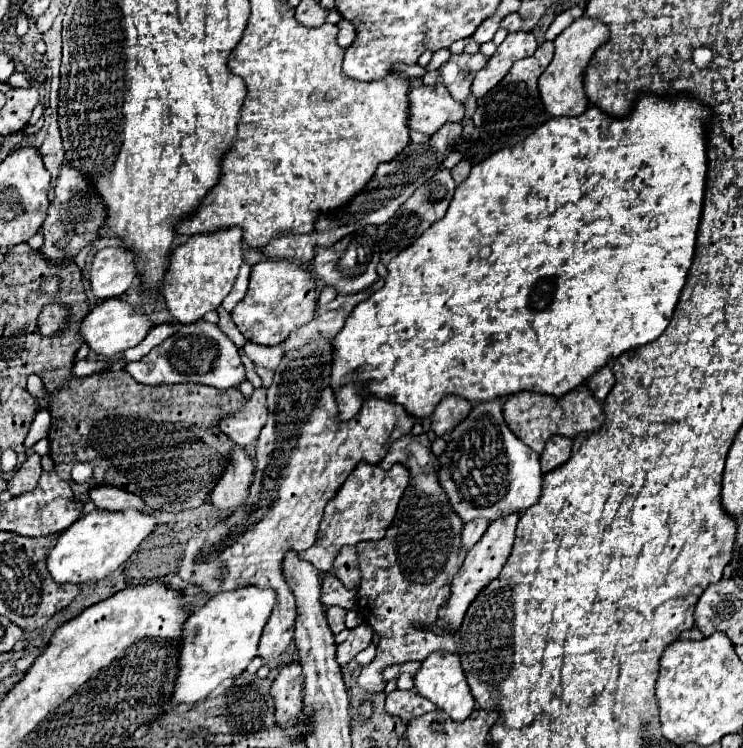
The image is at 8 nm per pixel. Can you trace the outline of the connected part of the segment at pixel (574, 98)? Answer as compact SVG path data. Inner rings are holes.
M580 16L554 40L554 58L550 66L538 78L538 90L544 104L544 110L550 116L578 116L588 108L588 98L582 86L582 72L592 58L594 50L604 44L608 38L608 28L602 22L596 22L588 16Z

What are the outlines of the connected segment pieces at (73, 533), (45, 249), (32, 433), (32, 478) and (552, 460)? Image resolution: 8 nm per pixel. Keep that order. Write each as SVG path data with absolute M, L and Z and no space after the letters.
M94 510L78 518L66 532L60 532L56 546L48 550L46 566L52 574L52 580L58 584L82 584L88 580L100 580L112 574L122 562L130 558L130 554L138 548L138 544L158 526L156 518L144 514L140 510L126 512L106 512Z
M68 164L62 166L62 172L54 186L54 200L48 208L48 218L42 224L44 234L44 246L40 248L42 254L46 254L46 258L50 260L66 260L66 258L72 260L80 252L80 248L96 240L96 230L104 226L104 216L106 210L102 206L102 200L96 196L94 190L88 188L84 176L78 170L70 168Z
M40 410L40 412L34 416L34 422L32 422L32 426L30 426L30 430L24 441L24 446L31 448L40 438L46 438L48 428L50 428L50 412L48 412L48 410Z
M30 454L28 460L16 470L16 474L12 476L12 480L8 482L8 492L12 496L20 496L24 492L30 492L36 488L38 480L42 474L42 466L40 466L40 456L38 454Z
M566 436L550 438L550 442L546 442L546 446L540 454L542 472L550 472L550 470L558 468L560 464L564 464L570 458L570 448L572 448L570 438L566 438Z

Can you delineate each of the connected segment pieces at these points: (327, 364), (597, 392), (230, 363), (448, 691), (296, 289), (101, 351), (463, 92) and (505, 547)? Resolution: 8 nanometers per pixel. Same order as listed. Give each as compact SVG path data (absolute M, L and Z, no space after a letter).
M328 338L306 342L306 346L284 354L280 366L274 372L274 382L266 390L270 414L256 442L256 472L254 472L254 482L250 486L246 508L238 510L232 518L226 518L226 522L220 522L214 528L190 538L184 558L182 558L180 572L178 572L182 580L202 586L210 596L218 592L250 586L250 584L260 586L260 588L270 586L278 590L276 592L278 602L272 610L268 624L264 626L264 634L258 646L258 656L262 660L274 660L280 654L284 654L294 634L294 620L296 620L294 594L282 576L282 558L286 550L300 552L300 550L310 548L316 542L316 534L318 534L318 526L320 526L326 502L336 494L336 490L344 484L344 480L358 466L358 462L378 464L388 452L390 444L398 440L400 436L408 434L414 426L414 418L404 410L404 406L372 396L368 392L368 386L360 390L360 396L362 396L360 412L352 420L342 422L338 418L336 392L330 380L332 356L334 356L334 348L332 348L332 340Z
M602 366L602 368L588 380L588 386L592 388L594 396L602 402L602 400L608 396L608 392L612 390L612 386L614 386L612 368L610 368L610 366Z
M206 320L180 326L178 332L166 338L166 342L154 346L154 350L150 350L150 354L146 354L142 360L126 362L124 370L134 376L136 382L150 386L194 382L214 386L218 390L228 390L246 380L246 368L240 360L238 346L216 324Z
M434 652L426 660L420 662L420 670L414 674L414 692L428 698L430 702L436 704L436 708L444 710L454 722L464 722L470 712L476 708L476 702L470 694L470 688L466 684L466 676L460 666L458 654L450 652Z
M264 260L252 266L248 292L230 314L246 340L262 346L276 346L282 344L290 332L310 322L314 318L314 310L316 292L312 274L296 262Z
M110 298L102 304L98 304L92 312L88 312L82 322L80 322L80 334L84 338L84 342L90 346L92 352L96 352L102 358L114 358L120 356L124 350L136 346L138 342L144 340L144 336L148 334L148 330L154 324L150 322L150 318L138 310L134 310L128 302L118 300L118 298Z
M452 54L450 60L446 64L442 64L438 70L426 72L422 76L424 84L444 84L448 88L450 94L454 94L454 98L464 100L470 94L470 86L472 80L476 76L478 70L484 68L484 64L488 62L488 58L484 54Z
M508 514L506 518L498 518L498 520L490 522L486 534L484 534L484 536L476 542L476 546L468 552L468 556L466 556L462 568L458 570L458 574L456 574L454 580L452 580L452 596L450 596L450 600L448 600L448 602L442 606L442 610L440 610L440 618L438 618L438 624L436 624L436 628L434 628L436 632L440 632L440 628L454 628L454 630L458 630L460 624L462 624L462 618L464 618L464 614L466 614L466 610L468 610L468 606L470 606L470 602L478 596L478 592L480 592L490 580L494 580L494 578L500 574L504 562L506 562L508 556L510 556L512 544L514 544L514 530L516 530L518 516L520 516L520 514Z

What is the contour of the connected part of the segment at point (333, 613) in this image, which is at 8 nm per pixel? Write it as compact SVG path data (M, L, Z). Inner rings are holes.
M328 606L326 608L326 618L328 618L328 626L334 634L340 634L344 630L344 618L346 618L346 610L340 606Z

